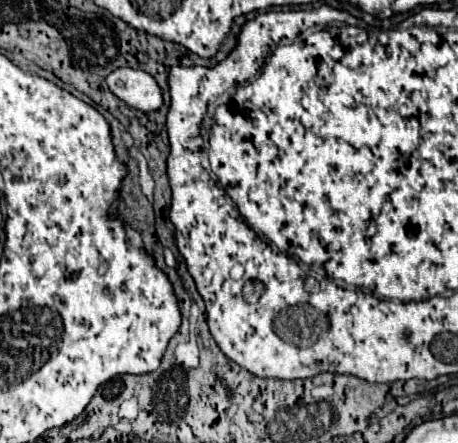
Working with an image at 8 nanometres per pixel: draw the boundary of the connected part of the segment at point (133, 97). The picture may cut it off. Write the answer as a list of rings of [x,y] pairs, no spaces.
[[[116,69],[106,79],[110,91],[122,99],[128,107],[134,107],[142,113],[158,111],[164,103],[162,91],[152,75],[148,75],[142,69]]]

